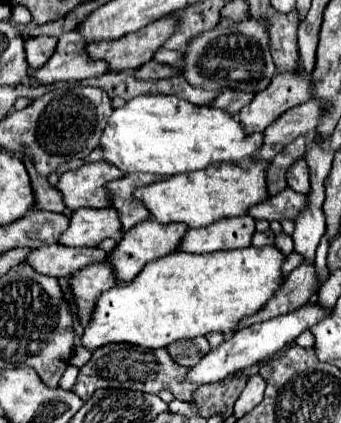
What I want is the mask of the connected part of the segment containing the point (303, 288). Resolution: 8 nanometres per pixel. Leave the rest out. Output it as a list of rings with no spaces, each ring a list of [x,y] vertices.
[[[302,263],[286,277],[286,283],[282,283],[282,287],[278,287],[278,291],[274,293],[274,299],[270,299],[270,303],[266,303],[266,307],[262,307],[262,313],[258,313],[250,319],[242,319],[238,329],[266,321],[266,319],[274,319],[274,317],[290,313],[290,311],[296,311],[298,307],[308,303],[308,299],[312,297],[312,293],[316,289],[318,287],[316,287],[314,265]]]

